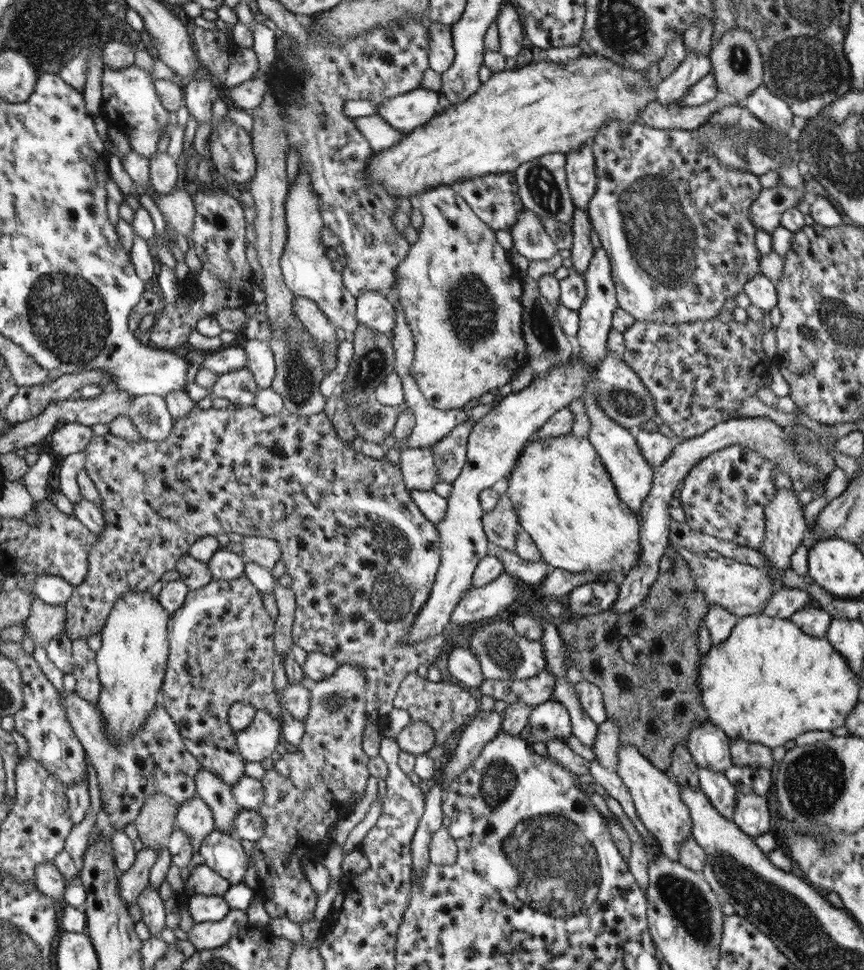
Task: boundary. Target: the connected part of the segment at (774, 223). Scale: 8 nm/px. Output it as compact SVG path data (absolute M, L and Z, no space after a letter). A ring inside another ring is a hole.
M777 185L775 188L766 188L750 206L748 217L752 219L752 225L757 231L762 229L772 235L780 225L782 213L788 208L797 208L806 198L808 197L804 187L790 189Z

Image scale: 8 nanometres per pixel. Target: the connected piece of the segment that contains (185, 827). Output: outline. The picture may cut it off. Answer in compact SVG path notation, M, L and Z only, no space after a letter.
M192 797L179 806L175 817L178 819L180 829L191 838L191 845L198 854L204 840L214 830L214 812L211 807L204 802L203 798Z

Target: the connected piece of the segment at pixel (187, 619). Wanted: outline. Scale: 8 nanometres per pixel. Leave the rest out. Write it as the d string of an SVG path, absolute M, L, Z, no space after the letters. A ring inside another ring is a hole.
M245 574L235 578L234 580L224 580L213 578L202 589L196 589L189 591L186 595L183 605L175 612L171 614L170 624L168 627L167 638L170 640L170 656L168 657L168 671L167 678L164 679L163 692L164 702L161 703L164 708L167 708L170 712L172 719L176 722L180 722L180 730L184 730L183 742L188 742L188 752L191 752L199 762L202 763L203 770L212 772L220 778L220 781L232 786L238 782L240 778L244 777L244 759L240 754L239 748L236 748L236 737L232 728L228 726L228 708L231 708L236 703L250 703L250 698L254 694L266 694L266 704L272 704L272 710L278 710L278 722L282 726L283 706L278 706L278 700L274 698L274 686L272 686L272 680L274 680L274 668L272 668L272 660L274 660L274 620L270 618L270 613L266 612L263 603L263 594L256 588Z

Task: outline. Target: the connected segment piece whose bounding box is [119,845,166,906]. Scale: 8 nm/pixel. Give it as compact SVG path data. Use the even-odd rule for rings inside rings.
M165 846L146 847L137 852L135 863L119 878L119 891L128 906L137 903L139 894L149 886L149 872Z

